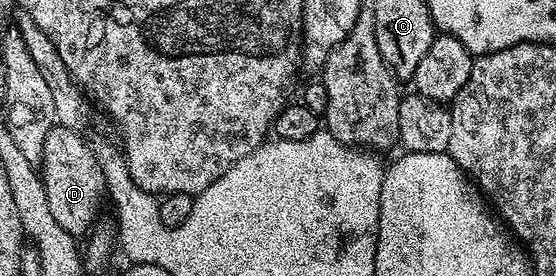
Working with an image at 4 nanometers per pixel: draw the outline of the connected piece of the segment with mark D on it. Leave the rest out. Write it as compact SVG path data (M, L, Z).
M56 124L50 135L46 135L46 143L42 147L44 158L38 166L40 178L46 187L46 203L50 206L58 227L77 239L83 238L97 224L100 204L106 201L104 172L91 144L84 139L73 129Z

